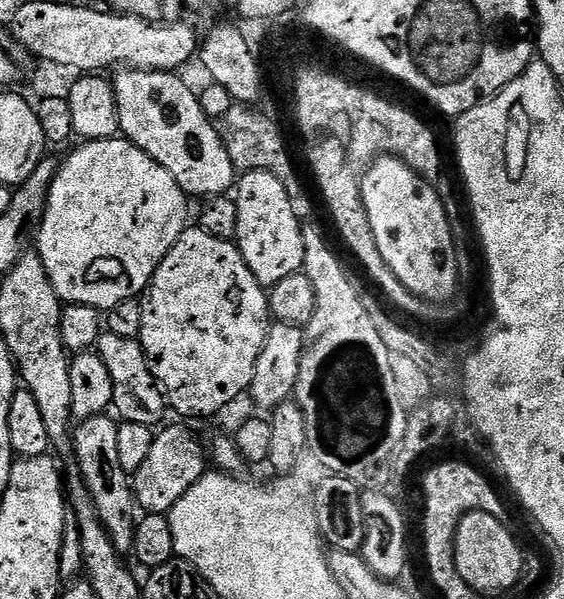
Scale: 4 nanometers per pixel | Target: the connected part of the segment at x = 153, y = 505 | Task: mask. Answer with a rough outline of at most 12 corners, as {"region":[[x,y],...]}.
{"region":[[188,427],[155,432],[131,476],[139,510],[168,515],[206,473]]}

